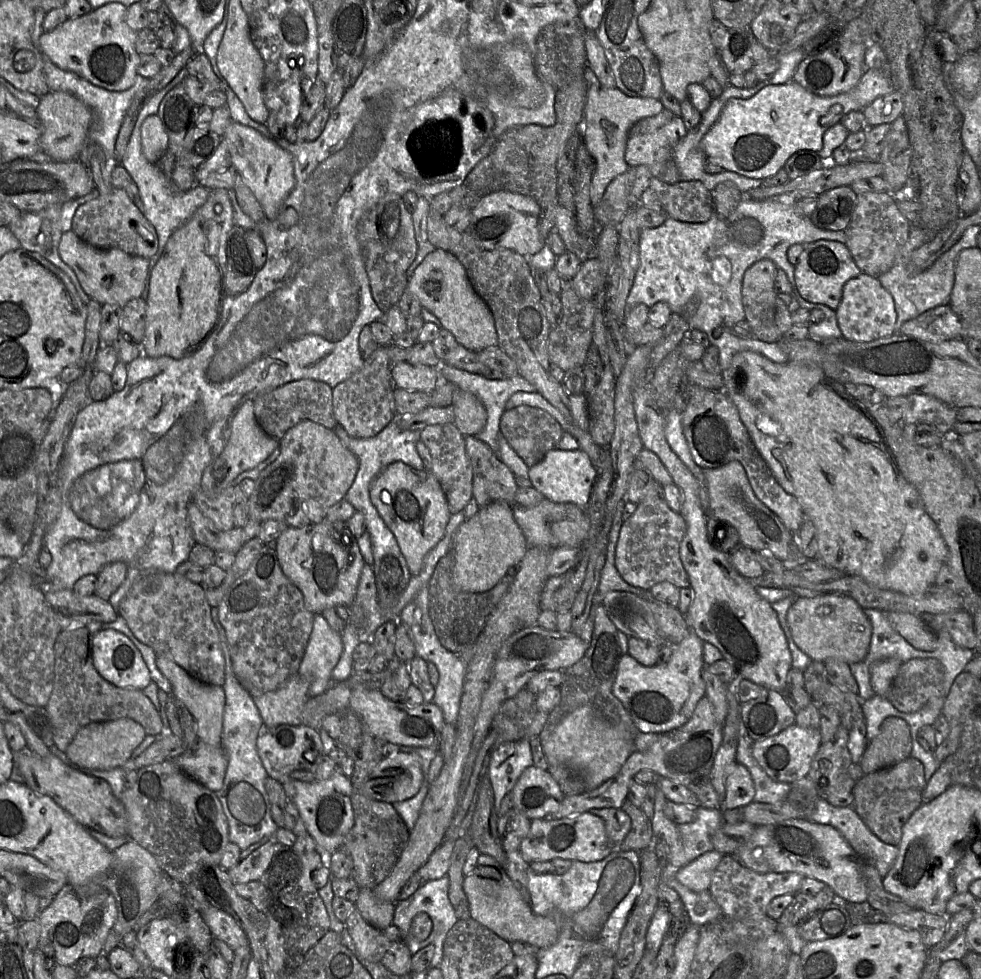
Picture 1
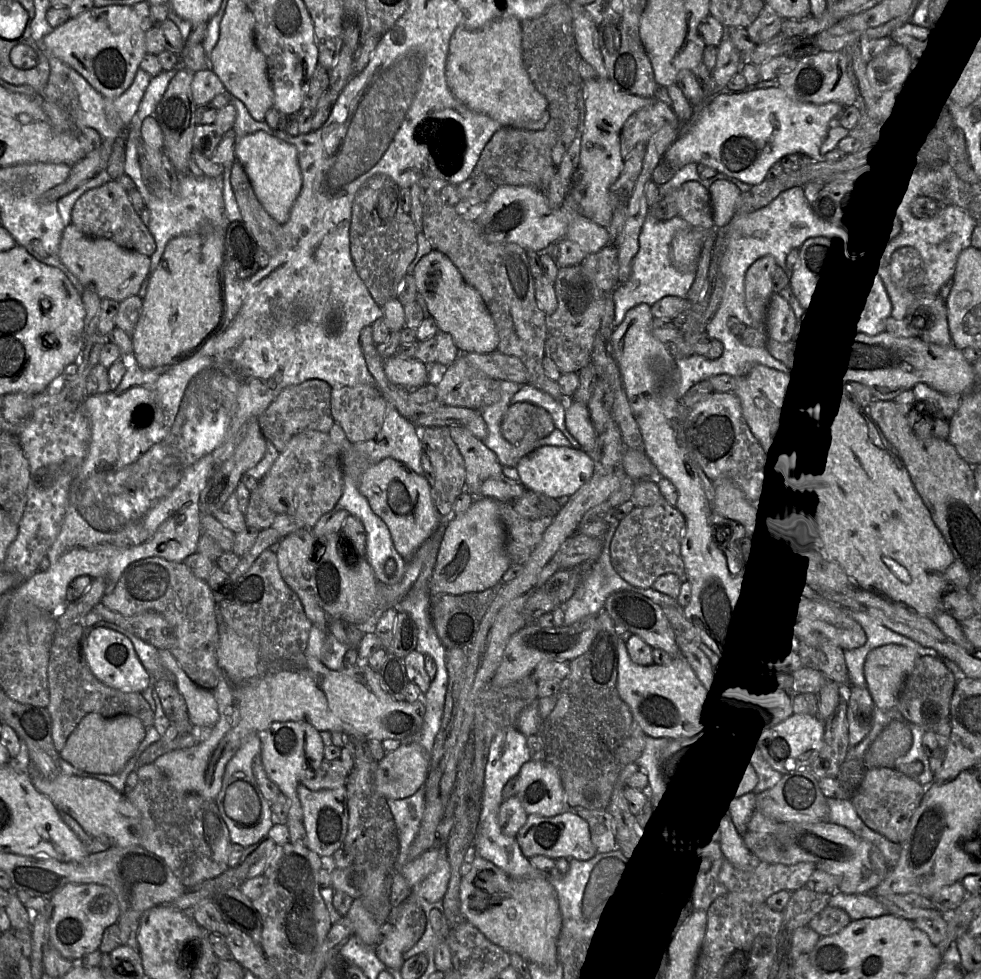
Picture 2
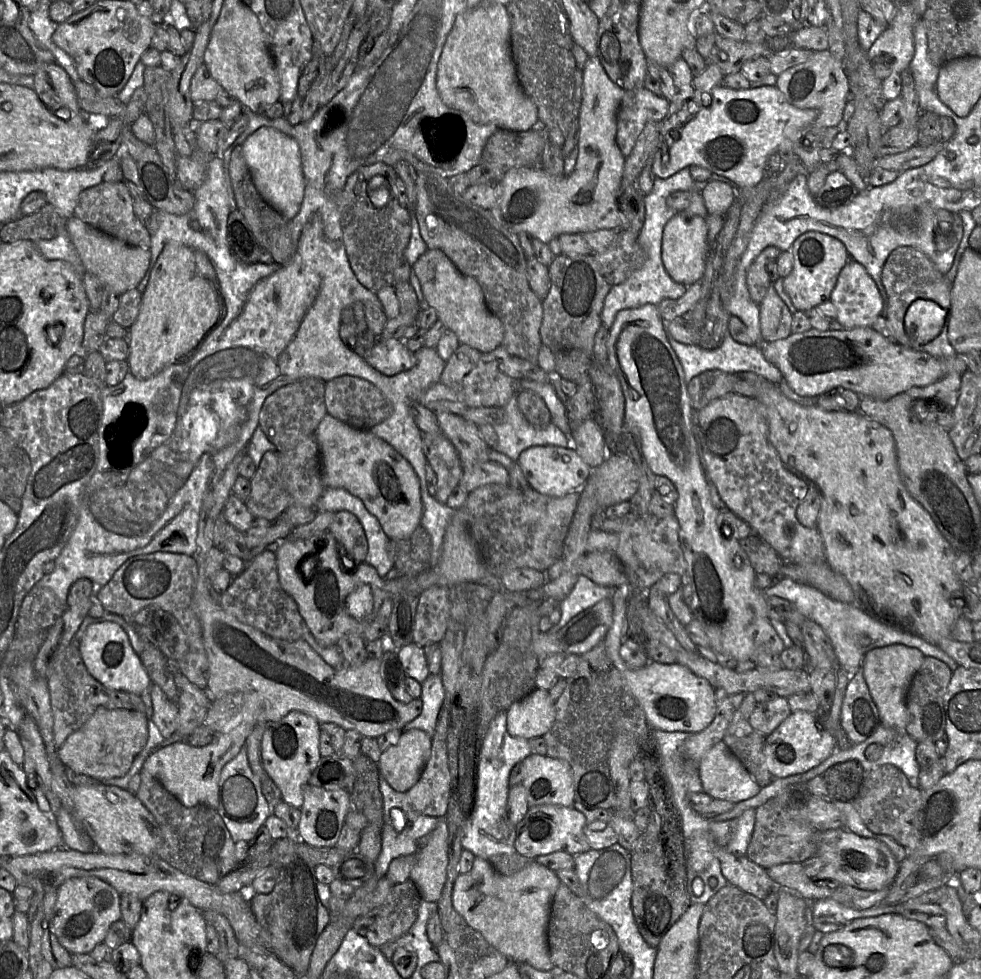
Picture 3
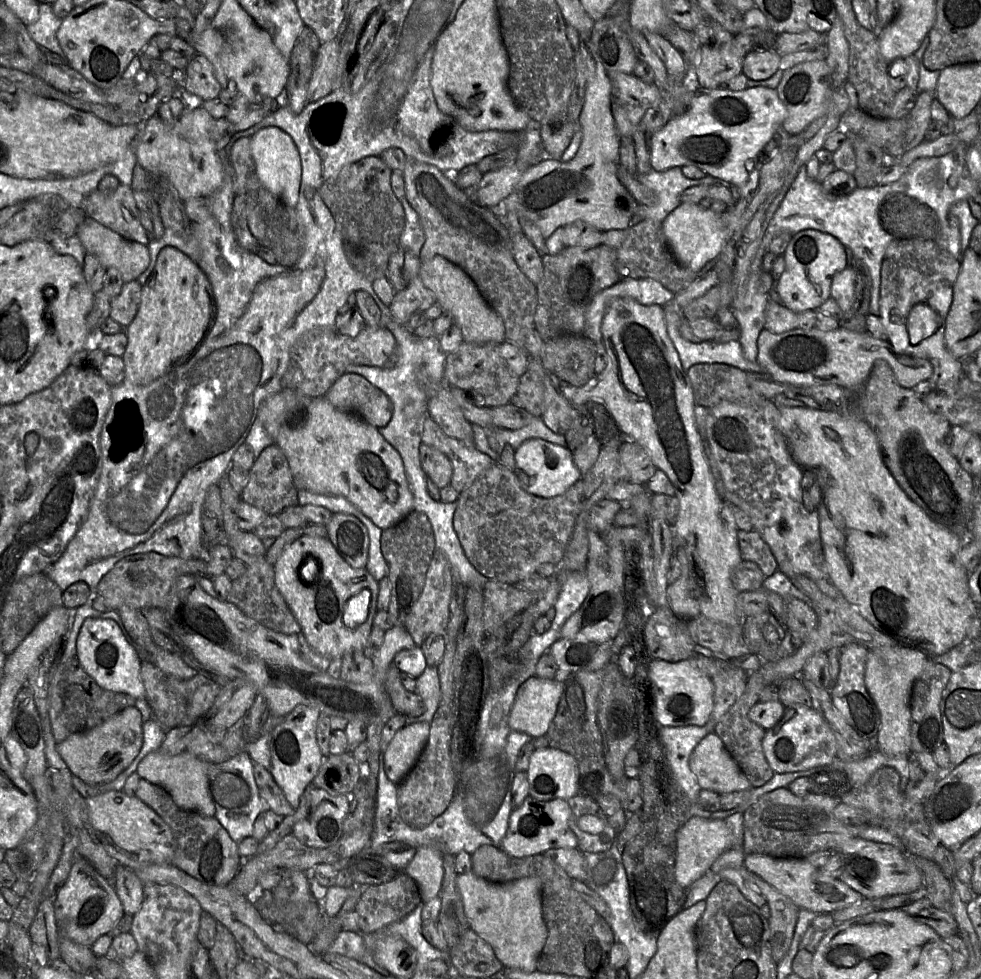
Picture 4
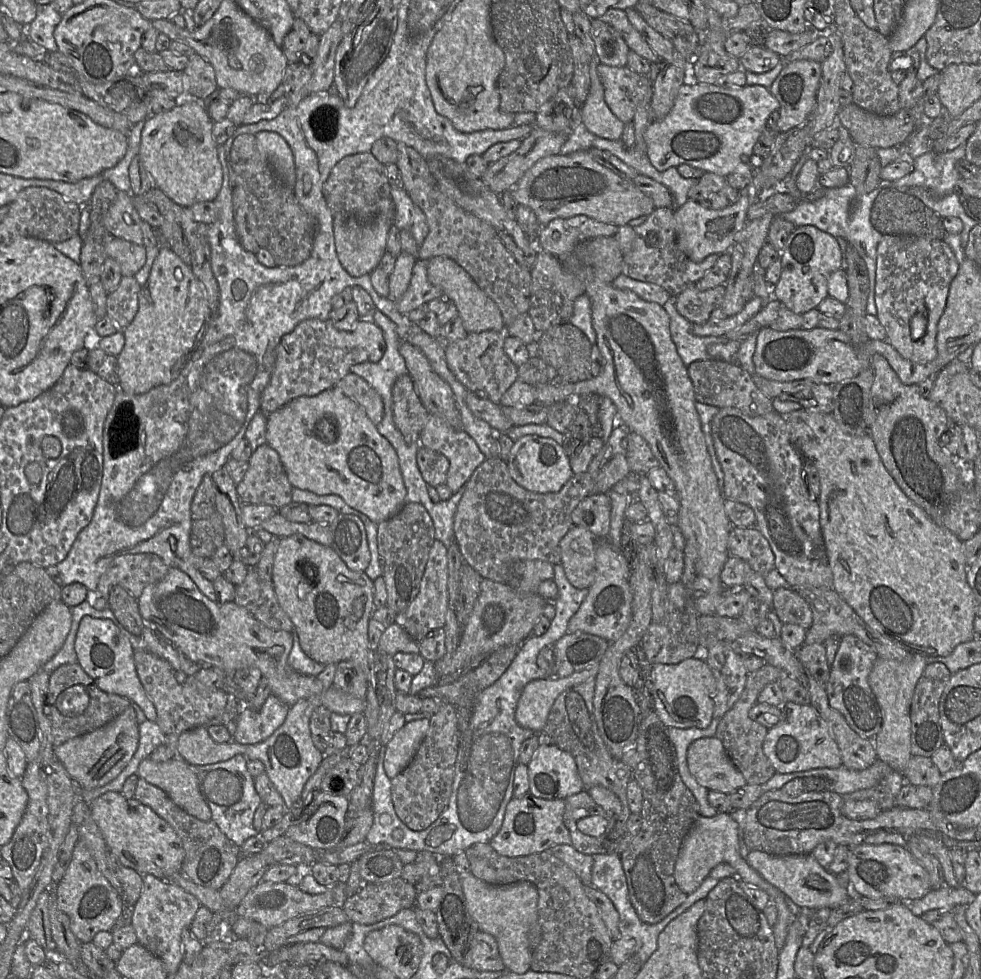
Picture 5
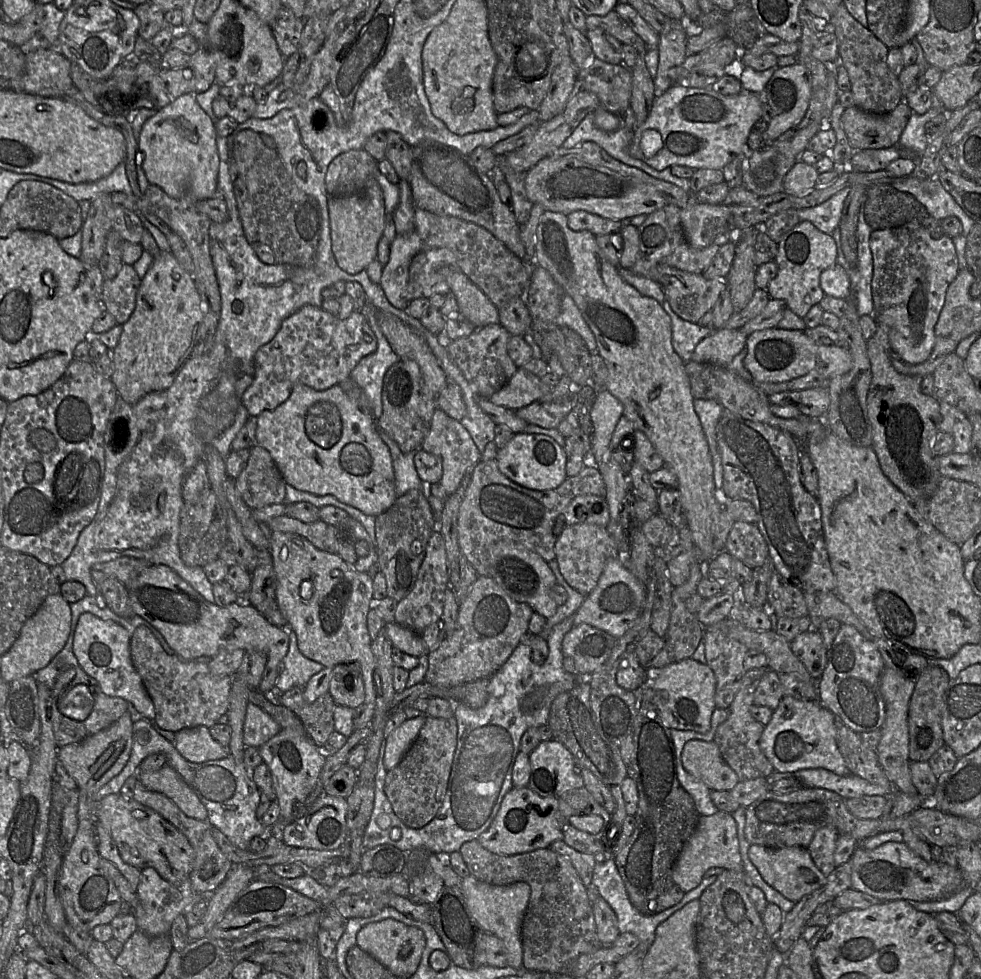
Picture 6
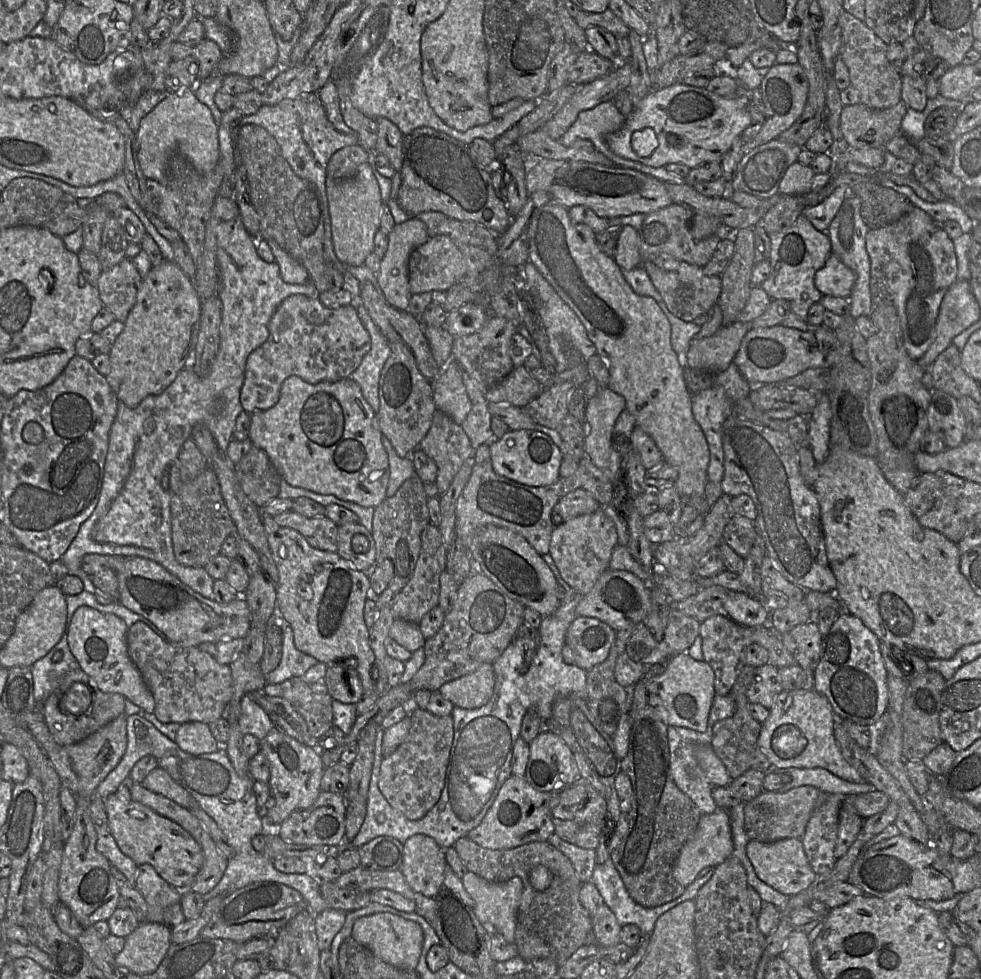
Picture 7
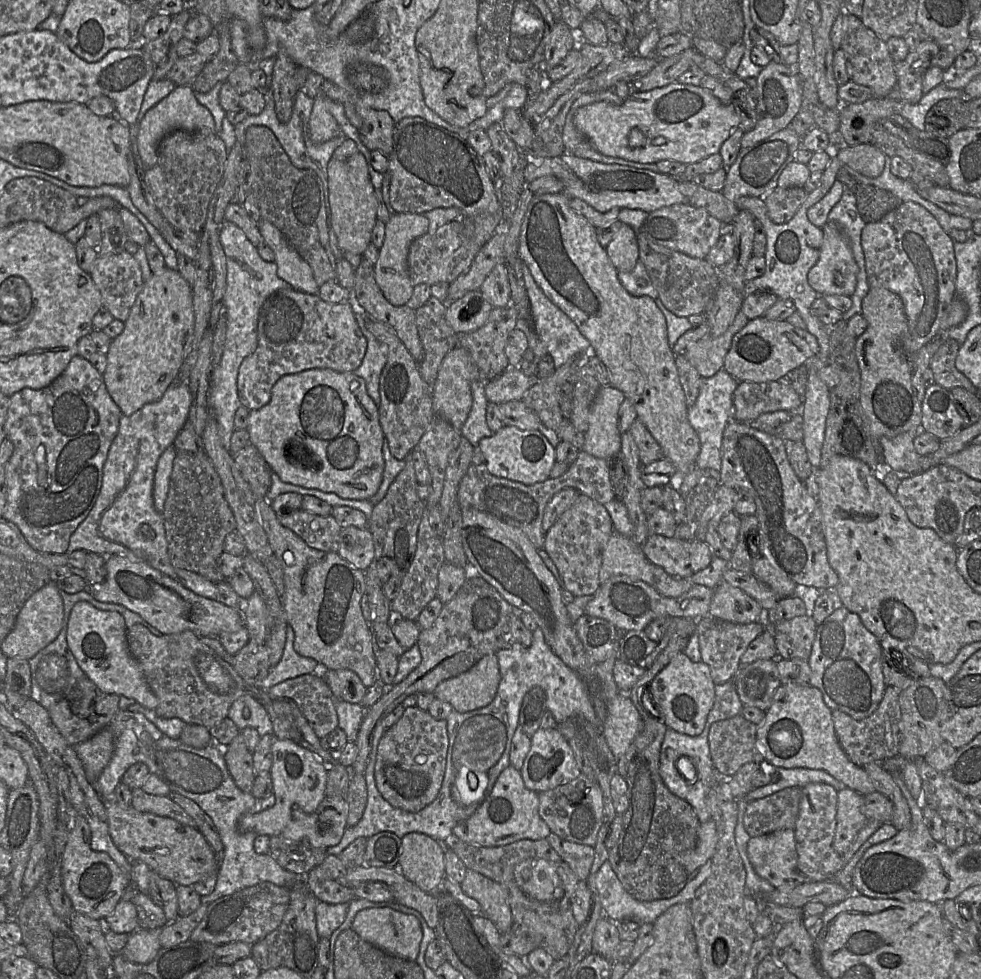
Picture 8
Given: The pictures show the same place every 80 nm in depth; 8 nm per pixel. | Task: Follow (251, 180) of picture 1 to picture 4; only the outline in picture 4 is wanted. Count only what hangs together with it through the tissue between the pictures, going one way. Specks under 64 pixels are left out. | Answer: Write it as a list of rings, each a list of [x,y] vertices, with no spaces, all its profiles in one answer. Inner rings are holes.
[[[278,127],[260,129],[251,137],[251,154],[261,184],[285,205],[296,208],[301,185],[301,160],[293,139]]]

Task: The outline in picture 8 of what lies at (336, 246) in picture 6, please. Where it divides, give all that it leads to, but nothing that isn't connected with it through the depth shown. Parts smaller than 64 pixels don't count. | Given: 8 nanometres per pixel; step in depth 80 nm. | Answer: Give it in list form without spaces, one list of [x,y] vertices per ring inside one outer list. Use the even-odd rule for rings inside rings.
[[[359,152],[345,160],[331,158],[327,166],[327,179],[332,226],[339,248],[344,252],[363,256],[365,249],[371,243],[378,207],[368,163]]]

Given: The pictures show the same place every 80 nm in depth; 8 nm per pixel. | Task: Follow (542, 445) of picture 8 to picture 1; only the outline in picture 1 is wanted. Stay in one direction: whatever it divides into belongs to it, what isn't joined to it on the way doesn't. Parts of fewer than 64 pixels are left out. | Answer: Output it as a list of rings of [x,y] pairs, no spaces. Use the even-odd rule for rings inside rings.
[[[550,450],[542,461],[529,467],[528,479],[534,489],[545,498],[557,503],[572,503],[585,509],[594,483],[597,478],[597,469],[589,456],[582,451]]]

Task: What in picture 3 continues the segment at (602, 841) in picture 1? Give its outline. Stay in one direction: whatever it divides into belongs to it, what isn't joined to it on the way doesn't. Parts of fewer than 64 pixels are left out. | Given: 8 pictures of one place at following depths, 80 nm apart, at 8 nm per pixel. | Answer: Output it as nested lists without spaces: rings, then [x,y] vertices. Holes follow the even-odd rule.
[[[552,804],[532,806],[516,825],[515,849],[518,854],[530,859],[557,851],[565,851],[571,855],[584,853],[591,849],[584,833],[587,825],[586,817],[573,807]]]

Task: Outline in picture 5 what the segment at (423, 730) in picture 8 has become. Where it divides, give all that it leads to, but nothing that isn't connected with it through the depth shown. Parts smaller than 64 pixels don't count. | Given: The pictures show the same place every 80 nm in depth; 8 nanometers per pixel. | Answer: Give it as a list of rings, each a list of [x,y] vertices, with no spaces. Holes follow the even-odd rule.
[[[443,703],[430,718],[430,725],[408,766],[391,779],[391,799],[399,819],[411,830],[428,828],[447,808],[452,792],[455,765],[460,745],[455,707]]]

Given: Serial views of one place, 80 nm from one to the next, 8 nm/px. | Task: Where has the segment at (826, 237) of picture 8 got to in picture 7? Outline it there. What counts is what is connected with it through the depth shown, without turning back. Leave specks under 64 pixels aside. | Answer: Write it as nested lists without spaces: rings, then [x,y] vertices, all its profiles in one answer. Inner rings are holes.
[[[834,253],[814,277],[815,286],[823,296],[842,298],[850,297],[855,281],[855,273]]]

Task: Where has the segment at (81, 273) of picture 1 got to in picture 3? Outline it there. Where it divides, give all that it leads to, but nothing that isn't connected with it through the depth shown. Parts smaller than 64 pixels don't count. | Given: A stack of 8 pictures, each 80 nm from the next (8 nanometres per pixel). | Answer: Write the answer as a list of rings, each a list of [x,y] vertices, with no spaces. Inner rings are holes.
[[[74,216],[66,221],[66,231],[84,265],[85,271],[98,277],[106,290],[122,295],[137,288],[150,265],[149,249],[129,245],[86,224]]]

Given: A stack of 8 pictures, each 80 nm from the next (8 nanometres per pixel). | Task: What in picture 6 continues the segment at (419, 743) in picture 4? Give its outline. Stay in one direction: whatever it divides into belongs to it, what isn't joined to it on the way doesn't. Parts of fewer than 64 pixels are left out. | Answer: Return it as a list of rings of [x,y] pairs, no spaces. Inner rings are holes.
[[[425,716],[406,719],[386,739],[384,764],[387,771],[395,768],[417,739]]]

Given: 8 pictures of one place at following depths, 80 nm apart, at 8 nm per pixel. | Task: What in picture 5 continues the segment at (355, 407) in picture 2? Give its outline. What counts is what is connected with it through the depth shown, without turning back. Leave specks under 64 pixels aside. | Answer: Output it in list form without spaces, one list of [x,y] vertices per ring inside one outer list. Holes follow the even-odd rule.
[[[350,372],[334,387],[359,405],[374,425],[381,422],[384,415],[383,400],[363,378]]]

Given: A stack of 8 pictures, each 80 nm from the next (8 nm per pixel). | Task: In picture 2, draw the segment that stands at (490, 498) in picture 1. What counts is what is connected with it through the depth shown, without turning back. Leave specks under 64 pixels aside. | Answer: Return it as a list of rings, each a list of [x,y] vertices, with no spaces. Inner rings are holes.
[[[465,426],[450,427],[450,435],[457,445],[465,463],[466,491],[475,498],[484,481],[503,474],[503,466],[494,452],[475,437]]]

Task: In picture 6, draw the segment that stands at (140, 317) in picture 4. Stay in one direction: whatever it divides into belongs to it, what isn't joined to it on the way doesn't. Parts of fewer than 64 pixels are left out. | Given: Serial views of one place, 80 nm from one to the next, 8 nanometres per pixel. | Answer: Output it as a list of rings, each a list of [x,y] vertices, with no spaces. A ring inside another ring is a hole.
[[[161,251],[141,281],[135,309],[129,320],[122,325],[123,330],[117,346],[110,350],[114,365],[110,380],[115,385],[118,397],[129,404],[135,404],[151,392],[168,389],[192,355],[202,320],[202,301],[193,275],[180,265],[171,251]]]

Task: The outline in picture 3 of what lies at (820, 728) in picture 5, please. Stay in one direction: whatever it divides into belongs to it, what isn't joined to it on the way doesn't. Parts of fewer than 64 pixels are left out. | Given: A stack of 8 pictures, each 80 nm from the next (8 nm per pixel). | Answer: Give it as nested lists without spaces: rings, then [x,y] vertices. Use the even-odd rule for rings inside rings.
[[[792,712],[771,734],[765,737],[763,753],[766,767],[774,778],[804,773],[825,761],[836,748],[836,738],[823,727],[817,713]]]

